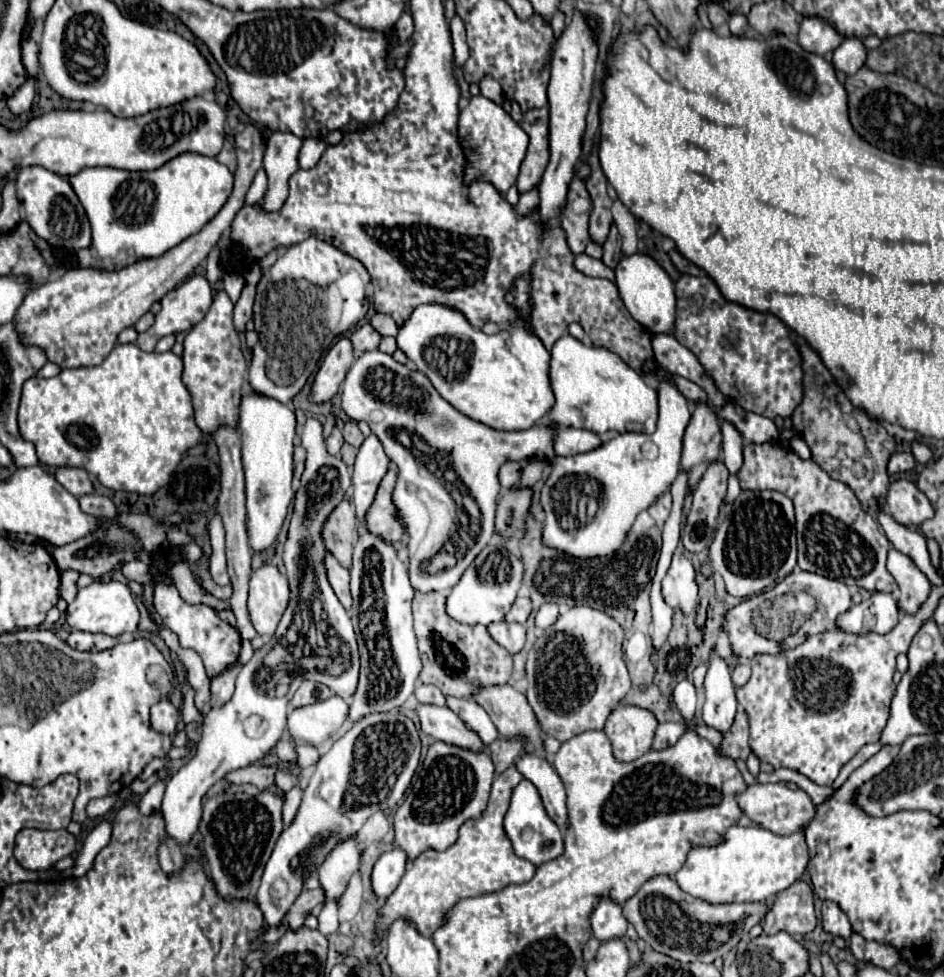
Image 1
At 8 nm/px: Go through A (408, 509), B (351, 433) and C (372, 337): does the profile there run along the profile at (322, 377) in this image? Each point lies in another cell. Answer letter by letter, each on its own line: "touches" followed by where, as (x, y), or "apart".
A: touches (346, 374)
B: apart
C: touches (351, 345)

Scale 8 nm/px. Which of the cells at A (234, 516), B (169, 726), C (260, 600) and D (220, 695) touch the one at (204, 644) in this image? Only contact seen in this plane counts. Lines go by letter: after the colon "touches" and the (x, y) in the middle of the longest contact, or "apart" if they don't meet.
A: touches (239, 633)
B: apart
C: apart
D: touches (224, 671)

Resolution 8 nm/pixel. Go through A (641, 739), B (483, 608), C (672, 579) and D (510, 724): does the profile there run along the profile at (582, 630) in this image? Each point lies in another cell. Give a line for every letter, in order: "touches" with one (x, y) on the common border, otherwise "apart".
A: touches (608, 716)
B: apart
C: apart
D: touches (533, 712)

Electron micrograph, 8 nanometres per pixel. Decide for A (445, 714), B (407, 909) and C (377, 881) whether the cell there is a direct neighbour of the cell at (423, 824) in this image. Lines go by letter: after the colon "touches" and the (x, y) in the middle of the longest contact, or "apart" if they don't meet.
A: touches (458, 746)
B: touches (460, 827)
C: touches (404, 852)

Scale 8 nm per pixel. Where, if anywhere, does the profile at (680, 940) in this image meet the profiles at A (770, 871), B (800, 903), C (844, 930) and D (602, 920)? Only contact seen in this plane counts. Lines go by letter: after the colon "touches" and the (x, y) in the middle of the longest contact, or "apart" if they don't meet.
A: touches (713, 902)
B: touches (767, 912)
C: apart
D: touches (623, 916)

